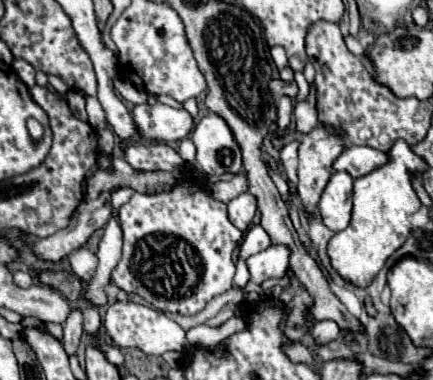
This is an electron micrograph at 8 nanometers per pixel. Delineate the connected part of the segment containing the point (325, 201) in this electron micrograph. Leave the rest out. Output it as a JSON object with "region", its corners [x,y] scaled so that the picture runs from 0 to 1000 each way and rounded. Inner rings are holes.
{"region":[[[804,453],[767,458],[744,526],[739,526],[739,563],[748,589],[785,611],[808,589],[813,574],[813,511],[818,511],[818,468]]]}

